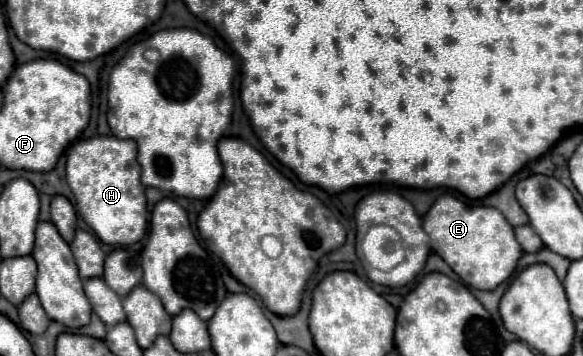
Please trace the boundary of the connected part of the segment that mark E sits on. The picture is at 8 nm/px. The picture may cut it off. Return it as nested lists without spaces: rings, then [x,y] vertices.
[[[441,196],[423,216],[423,230],[429,234],[429,244],[451,270],[467,284],[479,290],[493,290],[505,282],[523,254],[515,240],[513,226],[503,218],[497,208],[491,206],[467,206],[455,196]]]

